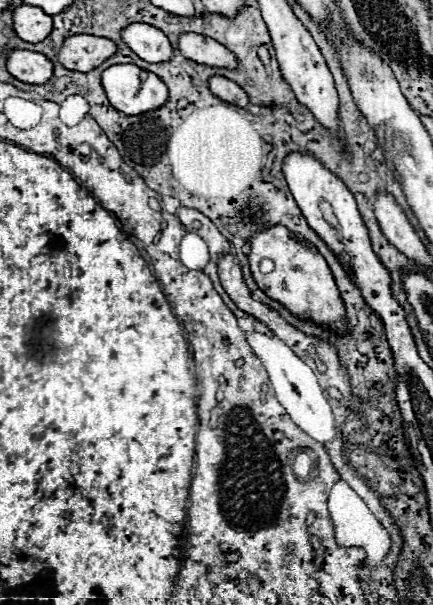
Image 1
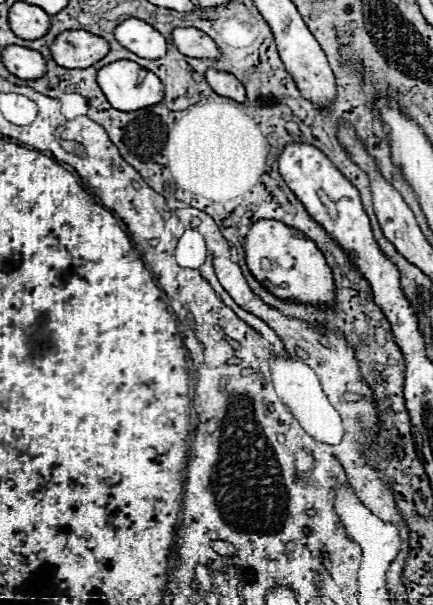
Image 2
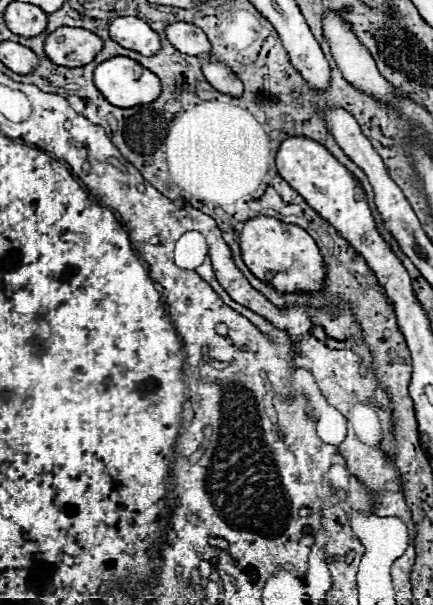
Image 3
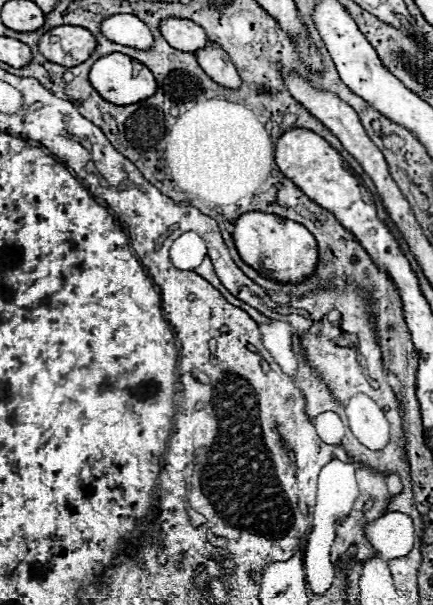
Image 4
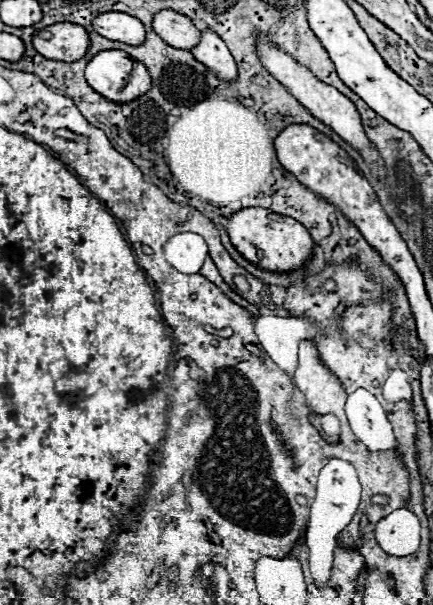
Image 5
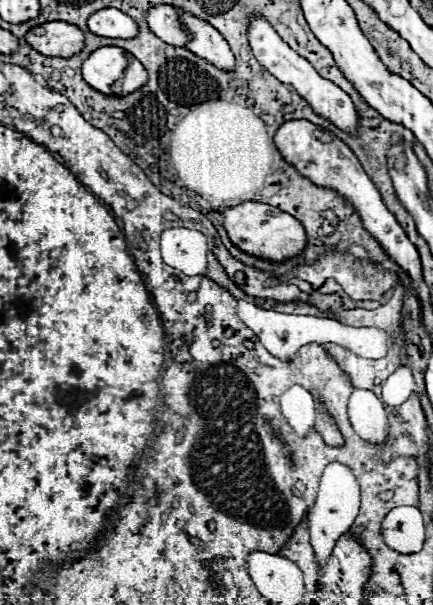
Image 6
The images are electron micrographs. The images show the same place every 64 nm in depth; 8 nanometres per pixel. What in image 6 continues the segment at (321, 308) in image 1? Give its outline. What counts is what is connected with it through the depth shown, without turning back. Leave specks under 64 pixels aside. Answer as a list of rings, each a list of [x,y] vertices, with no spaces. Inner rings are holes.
[[[242,202],[234,208],[226,208],[222,212],[222,218],[224,218],[224,228],[230,240],[234,242],[234,246],[238,246],[240,250],[252,256],[272,260],[272,262],[282,262],[300,254],[302,248],[306,246],[306,232],[302,224],[294,216],[280,212],[270,204]]]

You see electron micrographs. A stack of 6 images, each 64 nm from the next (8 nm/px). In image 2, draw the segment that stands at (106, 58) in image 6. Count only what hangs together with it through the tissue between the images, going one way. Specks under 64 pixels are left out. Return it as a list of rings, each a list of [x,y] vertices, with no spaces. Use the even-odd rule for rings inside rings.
[[[116,60],[98,70],[98,86],[116,110],[140,110],[164,98],[162,82],[132,60]]]

